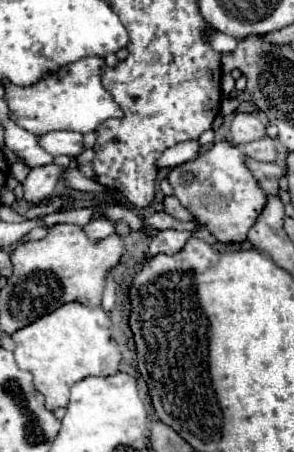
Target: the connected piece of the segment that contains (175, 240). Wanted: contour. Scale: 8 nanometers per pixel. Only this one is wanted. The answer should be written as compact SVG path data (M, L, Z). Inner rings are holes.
M162 230L158 232L158 236L152 238L150 242L150 256L156 254L168 254L174 256L176 252L180 252L184 248L184 244L188 242L188 238L192 236L192 232L178 232L178 230Z

